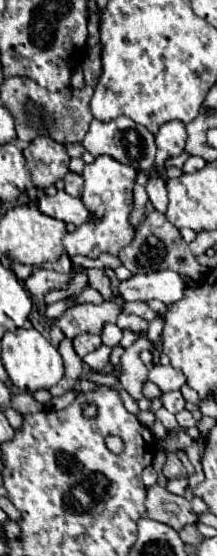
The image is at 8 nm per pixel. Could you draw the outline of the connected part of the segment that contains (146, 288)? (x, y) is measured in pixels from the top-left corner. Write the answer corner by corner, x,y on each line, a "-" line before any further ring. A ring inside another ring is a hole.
159,270
145,276
133,276
119,284
119,292
125,302
135,302
135,300
145,302
157,298
167,306
181,300
185,290
187,290
185,276
173,270

